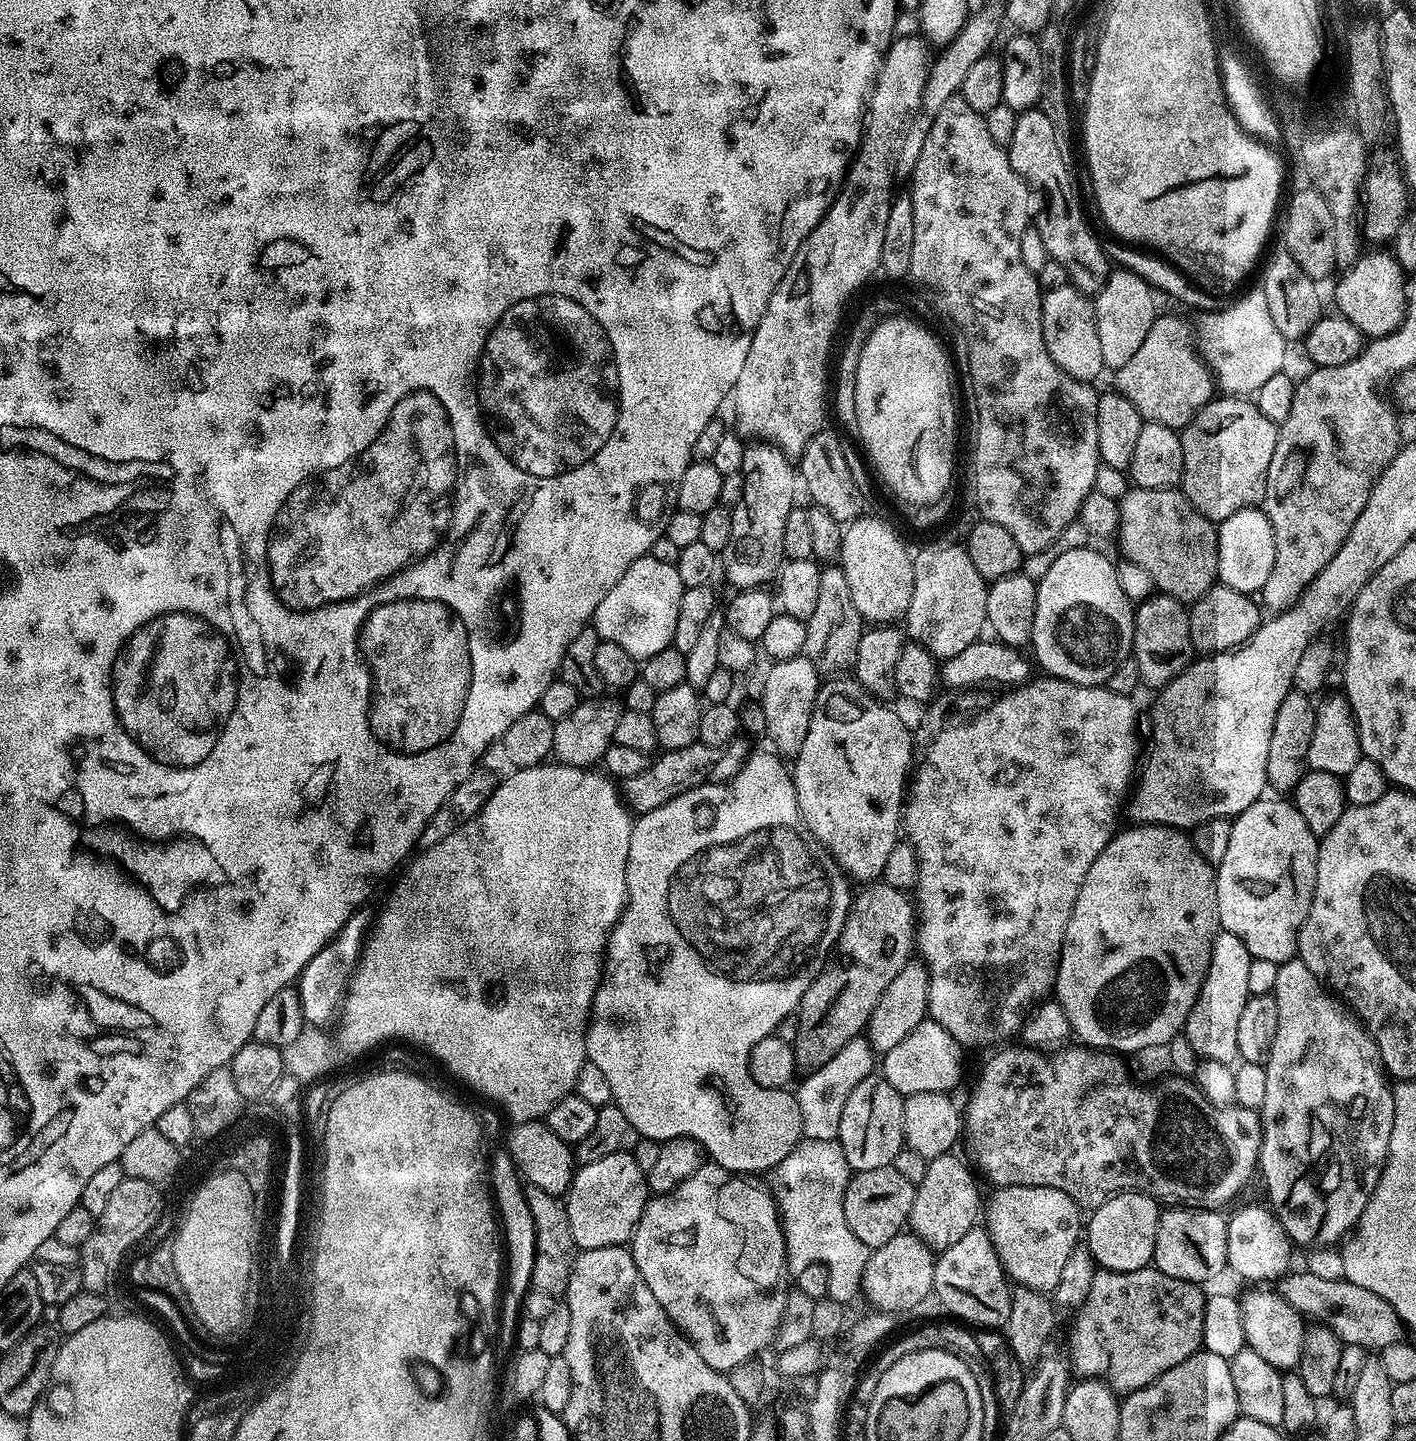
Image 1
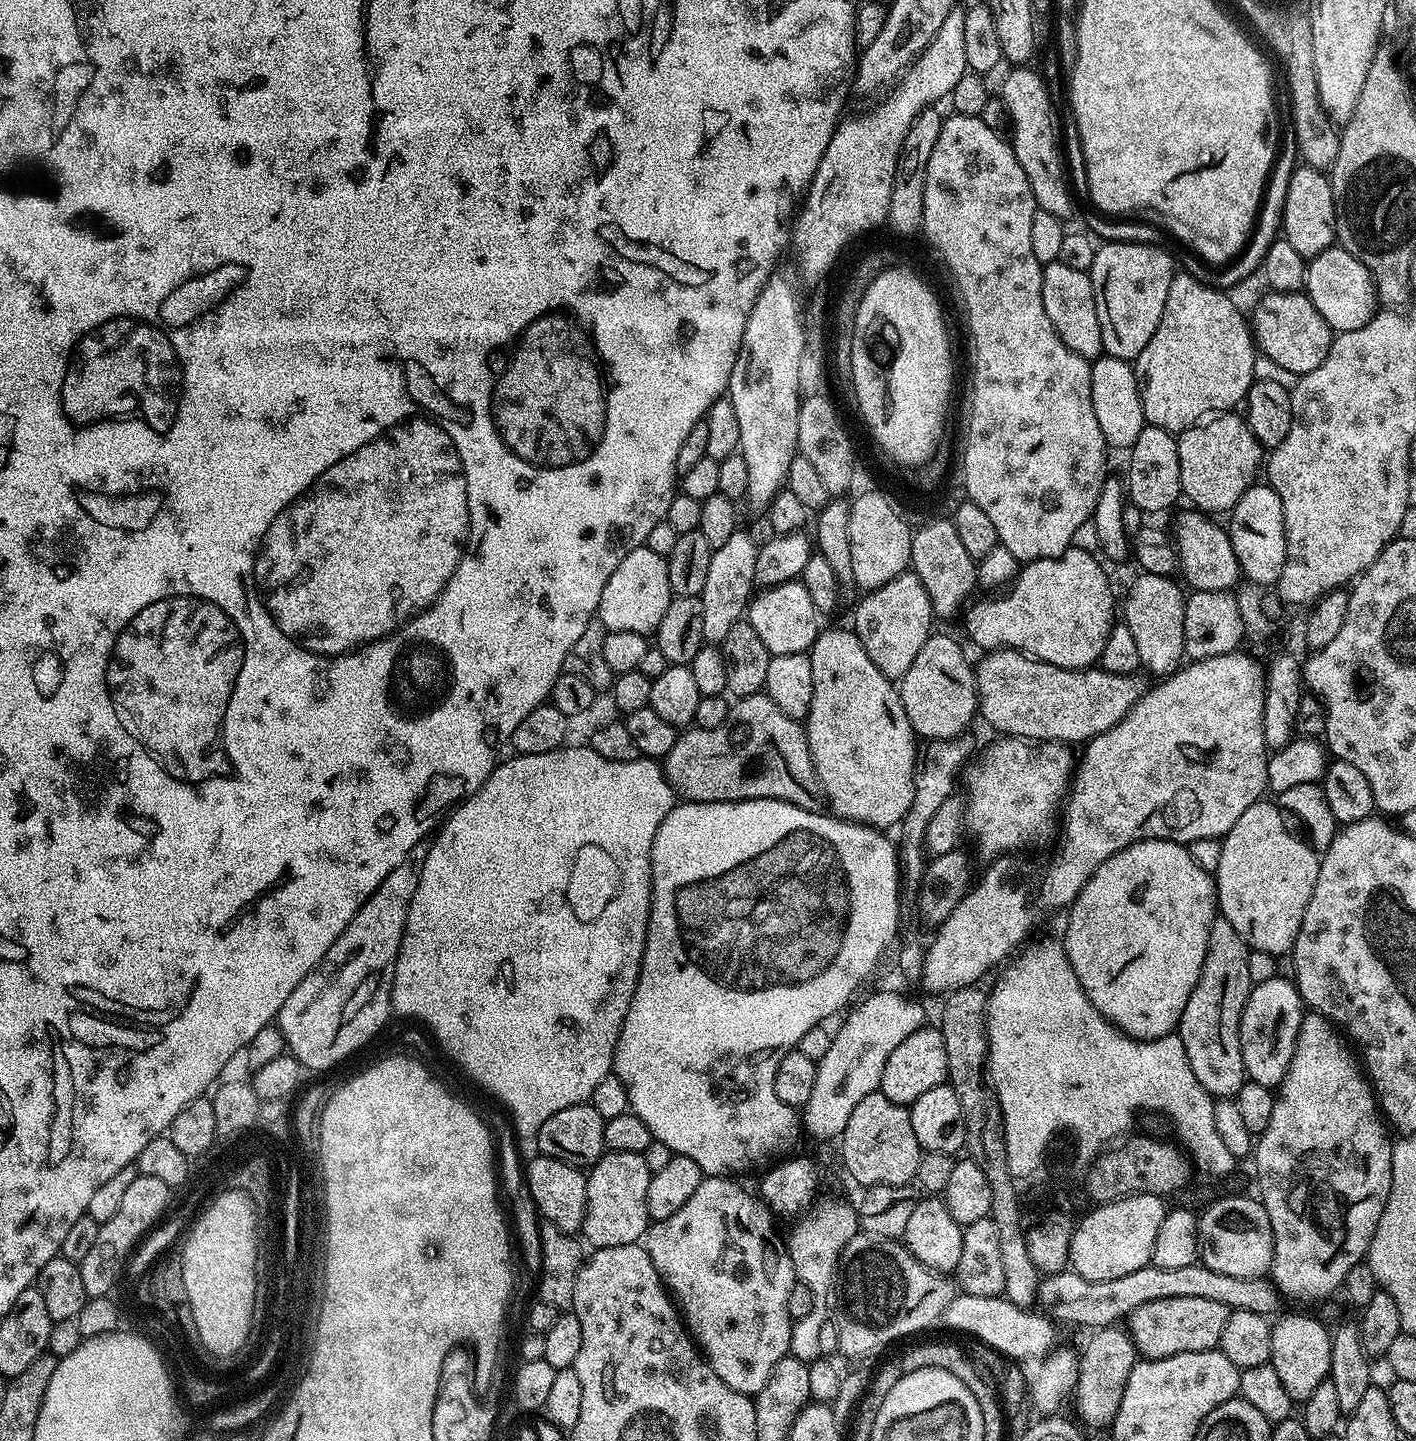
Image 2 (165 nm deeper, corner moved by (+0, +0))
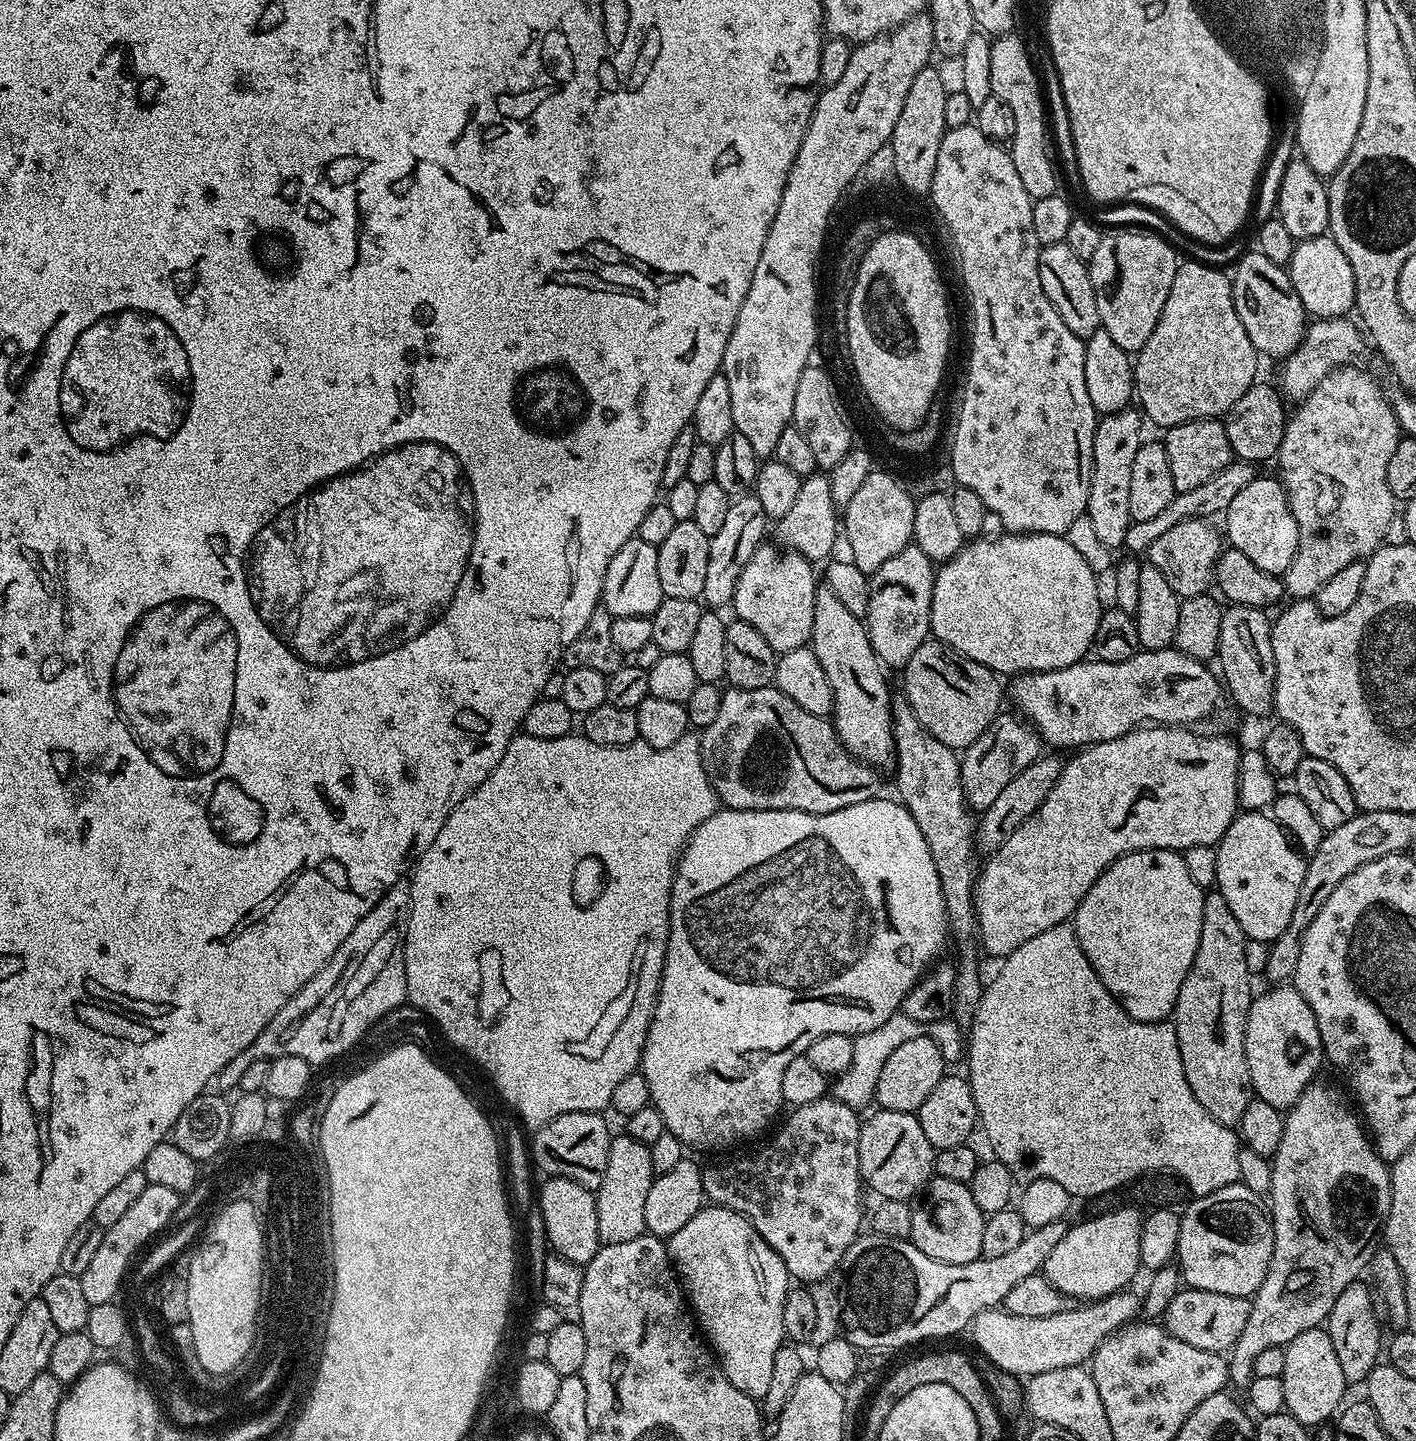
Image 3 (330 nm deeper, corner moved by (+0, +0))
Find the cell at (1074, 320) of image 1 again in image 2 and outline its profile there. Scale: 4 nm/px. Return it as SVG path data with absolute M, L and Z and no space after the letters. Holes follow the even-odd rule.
M1061 264L1043 265L1042 274L1042 306L1046 306L1046 314L1050 322L1062 338L1062 342L1074 354L1078 354L1089 362L1097 359L1104 352L1102 342L1102 326L1098 326L1098 306L1094 302L1094 286L1092 277L1082 270L1074 270Z

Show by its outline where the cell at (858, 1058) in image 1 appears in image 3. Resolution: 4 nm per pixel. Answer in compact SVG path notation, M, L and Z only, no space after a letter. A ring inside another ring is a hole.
M902 1011L895 1012L893 1016L886 1018L886 1022L882 1022L882 1026L878 1026L878 1030L870 1030L854 1038L852 1062L846 1071L833 1081L833 1097L857 1110L863 1109L862 1106L868 1102L870 1104L875 1101L878 1077L882 1074L882 1066L886 1066L886 1058L890 1058L890 1054L894 1054L894 1050L898 1050L902 1042L910 1042L910 1038L929 1036L939 1048L943 1048L945 1061L963 1061L966 1056L966 1032L959 1027L963 1028L954 1018L923 1024L914 1022L914 1018L906 1018L906 1014Z

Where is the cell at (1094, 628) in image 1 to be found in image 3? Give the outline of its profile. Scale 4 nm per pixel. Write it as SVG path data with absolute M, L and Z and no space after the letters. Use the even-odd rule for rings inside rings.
M1030 532L1027 534L1005 534L993 541L983 538L969 539L954 558L943 561L936 568L936 581L932 591L932 605L930 606L930 622L932 623L931 635L947 648L953 648L958 654L986 666L991 672L1003 674L1008 678L1025 672L1053 672L1059 668L1065 668L1071 664L1079 664L1092 651L1094 633L1098 631L1098 622L1102 611L1100 604L1100 588L1096 585L1097 573L1086 566L1082 554L1070 546L1067 535L1042 534L1041 532Z

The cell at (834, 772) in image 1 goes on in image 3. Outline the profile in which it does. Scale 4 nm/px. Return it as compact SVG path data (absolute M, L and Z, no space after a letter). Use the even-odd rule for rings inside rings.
M827 586L816 589L814 626L810 646L826 670L826 682L832 691L831 719L836 737L850 755L877 770L893 763L896 739L892 733L892 697L888 692L885 669L870 646L865 621L850 614L846 605Z

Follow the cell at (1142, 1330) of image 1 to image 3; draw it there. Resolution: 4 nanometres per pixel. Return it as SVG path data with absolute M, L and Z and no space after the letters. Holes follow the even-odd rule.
M1187 1286L1181 1287L1180 1293L1170 1302L1162 1317L1163 1327L1174 1338L1182 1338L1189 1346L1198 1346L1198 1350L1227 1353L1242 1338L1242 1330L1250 1318L1252 1302L1246 1296L1214 1294Z

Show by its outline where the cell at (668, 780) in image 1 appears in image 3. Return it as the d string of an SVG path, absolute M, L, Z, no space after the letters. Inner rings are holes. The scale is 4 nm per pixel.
M775 686L759 688L758 690L746 690L745 688L729 687L722 698L722 710L718 710L718 718L710 722L700 733L700 753L704 759L704 769L708 772L708 778L712 781L712 789L716 792L717 801L724 808L737 808L743 812L761 812L762 810L794 810L795 812L809 812L810 814L830 814L834 810L842 810L846 806L858 806L858 802L877 799L880 788L881 773L870 764L864 764L861 760L849 754L836 737L836 729L831 719L810 714L810 710L802 710L794 698L786 698L780 689Z

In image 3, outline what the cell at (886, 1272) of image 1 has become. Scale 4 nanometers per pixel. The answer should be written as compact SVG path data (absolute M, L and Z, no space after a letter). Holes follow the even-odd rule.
M933 1175L924 1186L922 1195L912 1210L911 1242L922 1250L922 1254L930 1254L938 1262L965 1264L981 1259L982 1230L986 1214L974 1202L971 1187L962 1182L950 1182L950 1178Z

